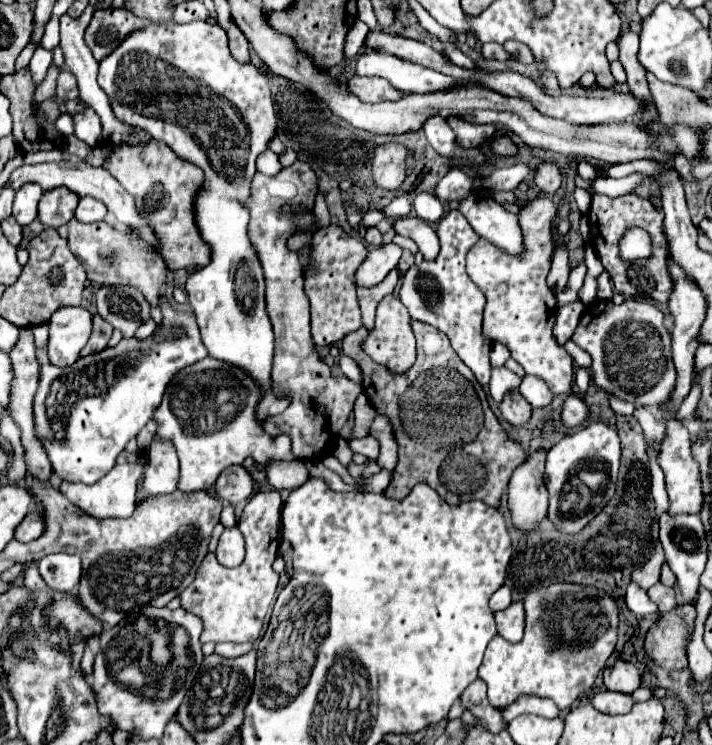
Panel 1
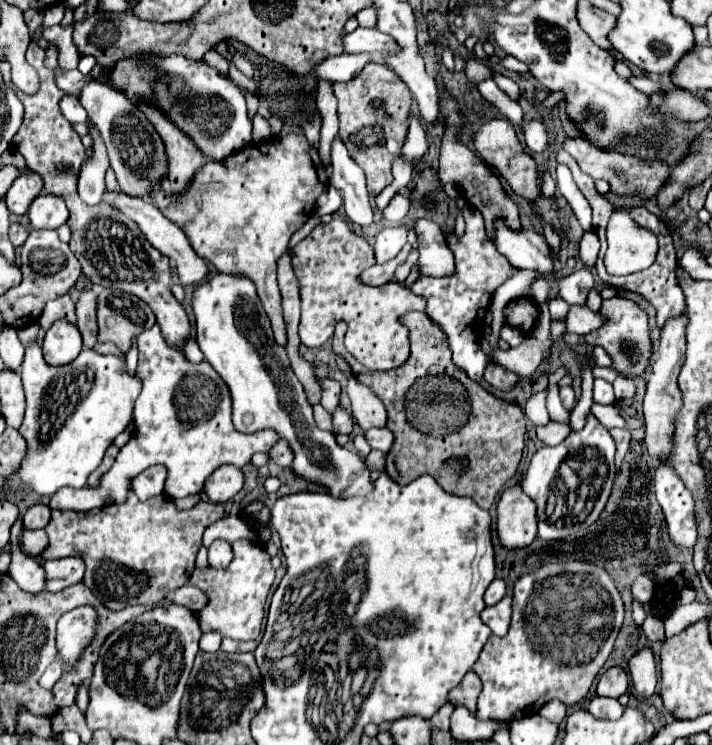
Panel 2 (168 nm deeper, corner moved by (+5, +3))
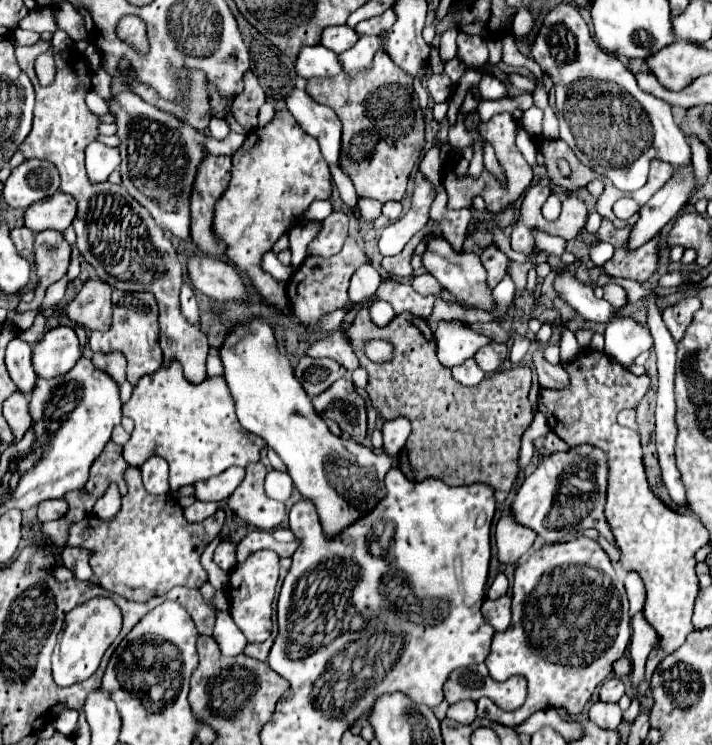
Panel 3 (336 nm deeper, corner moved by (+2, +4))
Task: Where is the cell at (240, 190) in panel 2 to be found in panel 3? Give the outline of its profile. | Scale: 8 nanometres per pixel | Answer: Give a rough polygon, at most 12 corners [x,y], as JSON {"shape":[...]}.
{"shape":[[288,110],[244,140],[214,238],[262,300],[286,286],[262,256],[332,178]]}

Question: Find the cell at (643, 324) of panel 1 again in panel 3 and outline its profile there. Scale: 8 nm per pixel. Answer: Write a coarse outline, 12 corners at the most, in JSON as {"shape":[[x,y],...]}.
{"shape":[[618,284],[604,286],[604,300],[614,308],[626,298]]}

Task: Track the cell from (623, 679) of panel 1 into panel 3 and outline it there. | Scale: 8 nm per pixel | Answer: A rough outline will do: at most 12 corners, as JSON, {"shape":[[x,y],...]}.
{"shape":[[610,678],[600,688],[602,702],[618,702],[624,694],[620,678]]}

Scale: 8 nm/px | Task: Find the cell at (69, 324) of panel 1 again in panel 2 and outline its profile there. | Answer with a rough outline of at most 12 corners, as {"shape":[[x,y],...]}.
{"shape":[[55,321],[45,333],[43,357],[61,367],[81,353],[79,329]]}

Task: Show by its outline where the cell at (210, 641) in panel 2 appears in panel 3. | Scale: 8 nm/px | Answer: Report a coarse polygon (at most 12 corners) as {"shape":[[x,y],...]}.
{"shape":[[228,612],[216,614],[212,638],[226,656],[240,654],[244,634]]}

